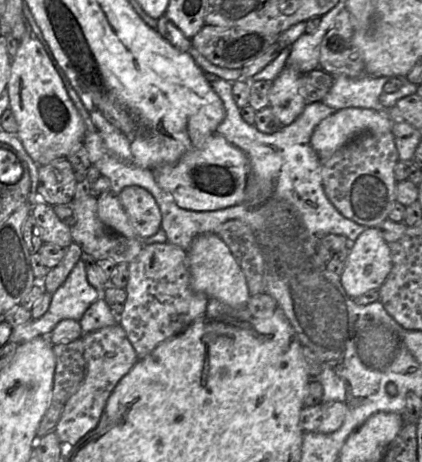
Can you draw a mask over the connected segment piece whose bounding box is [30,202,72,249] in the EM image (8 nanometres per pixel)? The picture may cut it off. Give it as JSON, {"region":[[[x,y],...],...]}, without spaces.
{"region":[[[38,202],[30,213],[39,228],[39,236],[44,244],[53,244],[66,248],[72,242],[71,229],[55,214],[48,203]]]}

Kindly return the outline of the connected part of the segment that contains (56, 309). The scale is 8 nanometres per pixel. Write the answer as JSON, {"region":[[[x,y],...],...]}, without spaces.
{"region":[[[84,253],[77,261],[64,283],[52,295],[52,299],[48,310],[38,319],[30,319],[28,322],[18,325],[12,329],[12,333],[8,342],[17,344],[31,341],[39,336],[48,336],[54,327],[64,319],[73,319],[79,321],[85,311],[95,302],[101,295],[87,280]]]}

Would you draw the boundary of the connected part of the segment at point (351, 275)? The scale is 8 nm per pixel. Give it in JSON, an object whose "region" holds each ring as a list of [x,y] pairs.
{"region":[[[366,228],[350,244],[346,265],[340,275],[340,282],[351,298],[365,294],[369,290],[379,290],[392,268],[390,249],[377,228]]]}

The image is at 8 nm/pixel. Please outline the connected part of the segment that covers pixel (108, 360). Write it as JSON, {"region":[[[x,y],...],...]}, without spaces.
{"region":[[[119,323],[83,333],[86,375],[78,390],[67,400],[54,429],[60,443],[75,446],[98,424],[106,402],[118,382],[132,369],[138,358]]]}

